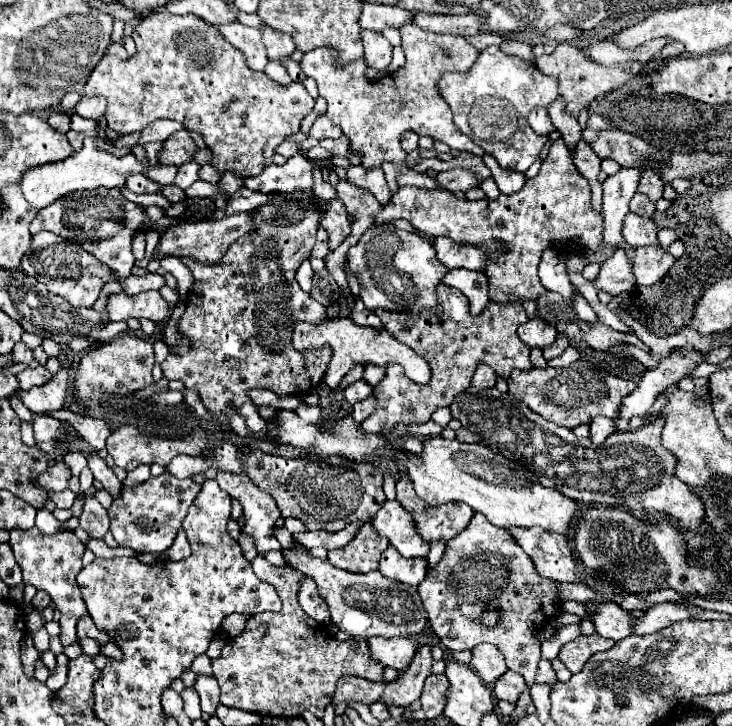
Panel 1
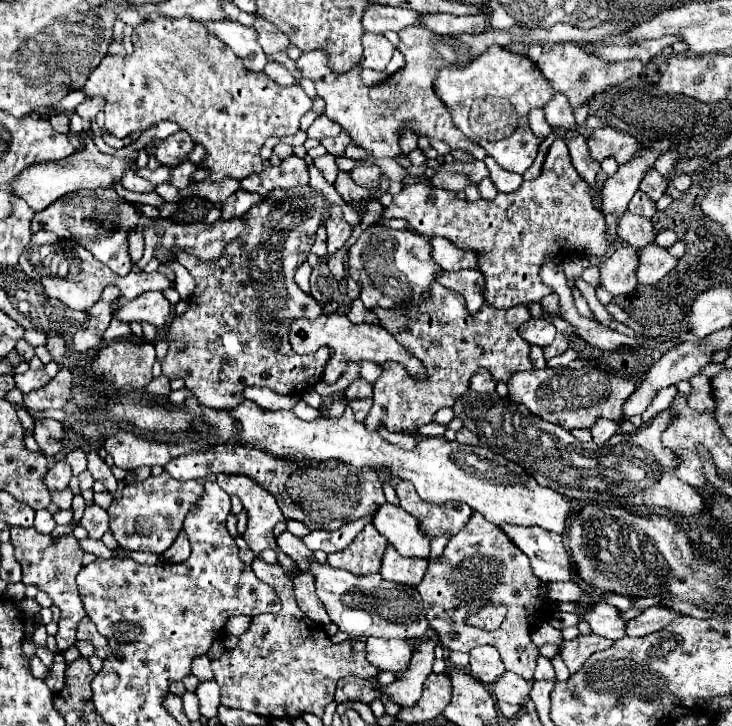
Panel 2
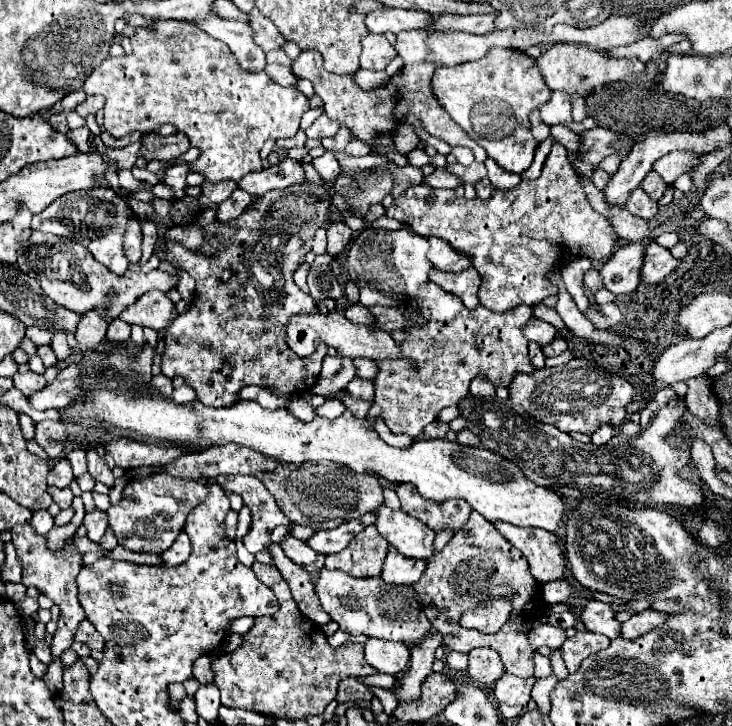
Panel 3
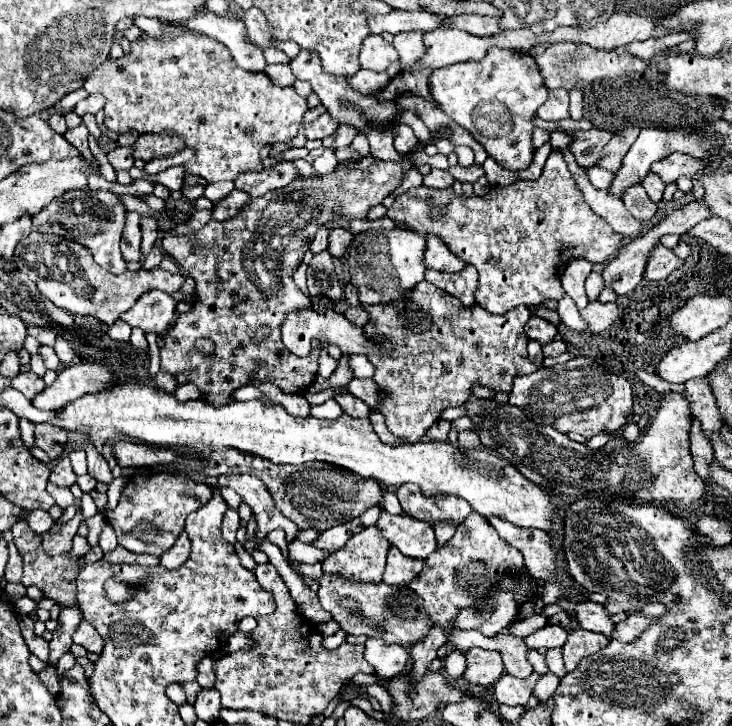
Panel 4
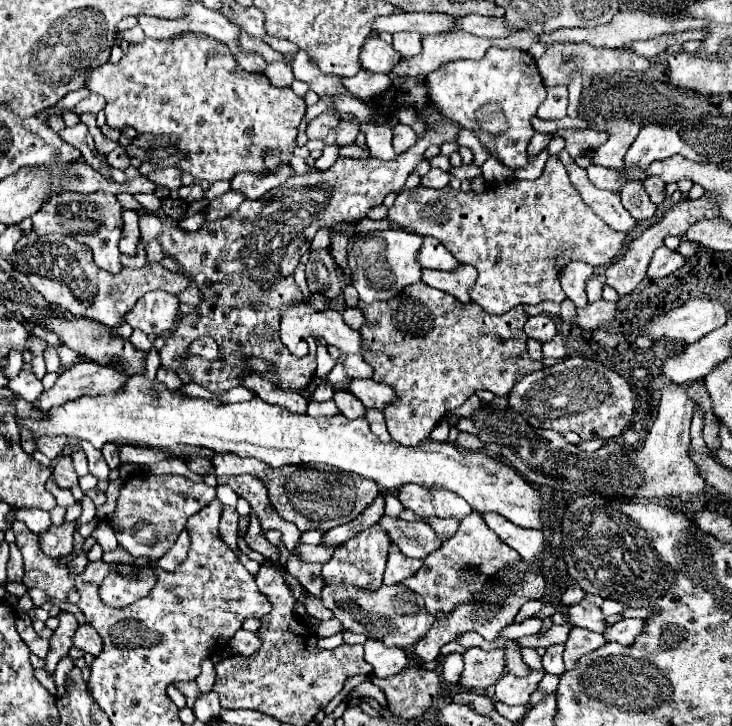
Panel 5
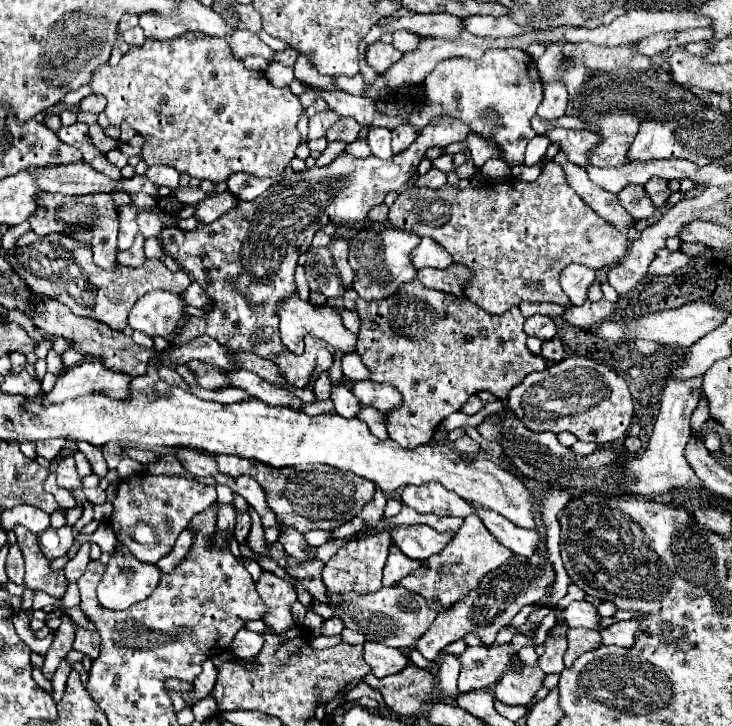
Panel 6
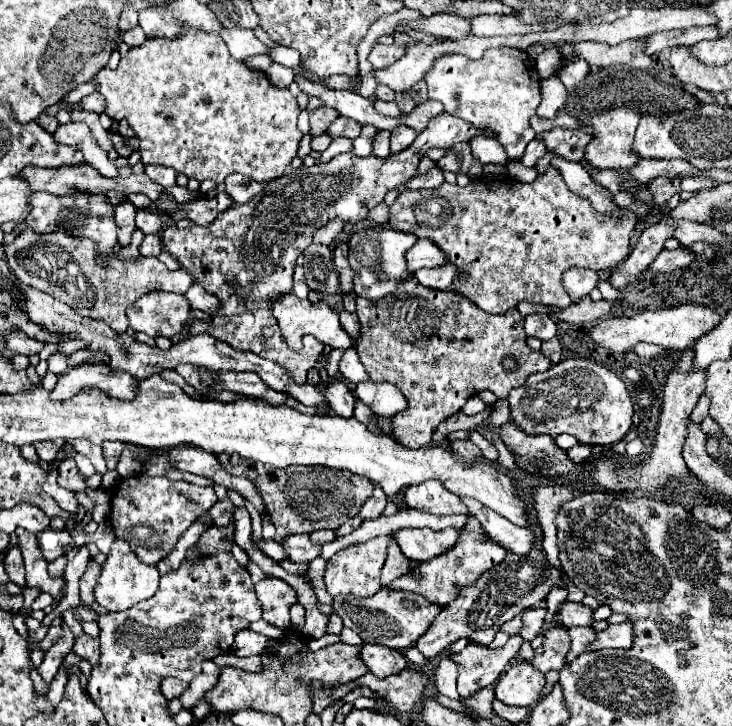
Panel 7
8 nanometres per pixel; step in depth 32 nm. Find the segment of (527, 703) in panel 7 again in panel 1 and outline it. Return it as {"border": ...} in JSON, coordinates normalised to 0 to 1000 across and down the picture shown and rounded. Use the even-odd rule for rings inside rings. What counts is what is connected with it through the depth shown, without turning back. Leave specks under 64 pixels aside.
{"border":[[[691,926],[689,931],[683,931],[683,937],[678,937],[675,942],[675,956],[680,964],[694,964],[699,970],[708,967],[708,959],[721,948],[721,942],[716,939],[716,934],[705,926]]]}

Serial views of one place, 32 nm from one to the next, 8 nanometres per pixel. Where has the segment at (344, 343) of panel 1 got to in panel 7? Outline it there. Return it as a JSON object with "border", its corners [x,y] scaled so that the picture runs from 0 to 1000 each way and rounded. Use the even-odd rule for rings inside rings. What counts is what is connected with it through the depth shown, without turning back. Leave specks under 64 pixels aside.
{"border":[[[391,402],[391,405],[383,405],[372,416],[372,435],[380,441],[380,449],[385,455],[388,468],[402,482],[413,479],[413,463],[415,460],[426,460],[432,468],[437,468],[437,471],[443,471],[443,474],[448,474],[454,479],[473,482],[473,479],[481,477],[481,466],[467,455],[462,433],[454,424],[448,424],[448,419],[443,419],[443,416],[426,419],[423,413],[407,413],[402,402]]]}

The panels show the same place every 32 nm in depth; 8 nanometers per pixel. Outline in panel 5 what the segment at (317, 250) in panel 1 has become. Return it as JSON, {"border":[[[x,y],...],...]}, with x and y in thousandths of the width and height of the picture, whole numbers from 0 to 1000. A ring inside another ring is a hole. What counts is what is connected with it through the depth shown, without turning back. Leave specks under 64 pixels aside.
{"border":[[[437,314],[437,317],[432,320],[432,325],[429,325],[429,331],[426,331],[423,342],[426,342],[426,344],[448,342],[448,336],[451,336],[451,322],[454,322],[454,317],[451,317],[451,314]]]}

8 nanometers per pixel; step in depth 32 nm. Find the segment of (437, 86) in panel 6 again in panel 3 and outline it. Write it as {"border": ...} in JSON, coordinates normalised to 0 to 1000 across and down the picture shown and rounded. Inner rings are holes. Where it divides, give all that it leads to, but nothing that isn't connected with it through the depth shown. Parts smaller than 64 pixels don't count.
{"border":[[[669,66],[664,77],[650,85],[634,85],[634,88],[623,88],[615,94],[609,91],[598,94],[590,105],[590,127],[596,138],[601,140],[601,146],[615,157],[615,163],[626,168],[639,185],[645,185],[648,193],[656,201],[661,201],[667,215],[680,223],[680,229],[691,231],[694,237],[710,240],[727,226],[730,209],[732,209],[732,193],[727,190],[721,160],[727,152],[738,149],[749,138],[751,121],[743,116],[738,96],[724,77],[708,69]]]}

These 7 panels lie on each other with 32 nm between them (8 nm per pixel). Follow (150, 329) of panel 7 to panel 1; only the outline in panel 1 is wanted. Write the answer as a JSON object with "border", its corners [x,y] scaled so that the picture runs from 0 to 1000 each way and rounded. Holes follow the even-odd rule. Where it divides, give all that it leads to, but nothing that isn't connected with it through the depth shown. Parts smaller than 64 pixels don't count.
{"border":[[[169,402],[150,408],[148,413],[150,441],[178,441],[199,438],[210,446],[224,446],[232,438],[232,421],[219,408],[219,402],[194,402],[189,408],[169,408]]]}

